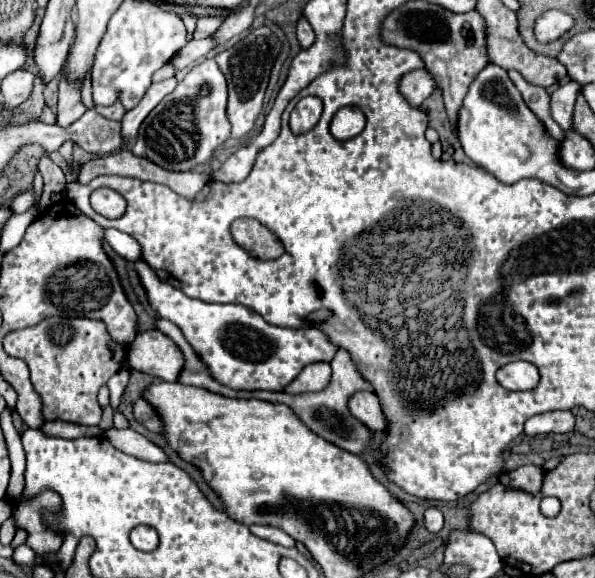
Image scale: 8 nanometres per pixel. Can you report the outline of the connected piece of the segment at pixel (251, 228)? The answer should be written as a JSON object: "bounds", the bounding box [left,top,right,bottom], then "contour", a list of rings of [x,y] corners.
{"bounds":[232,219,283,260],"contour":[[[254,219],[234,221],[232,237],[250,257],[256,257],[256,259],[272,260],[283,253],[280,239]]]}

